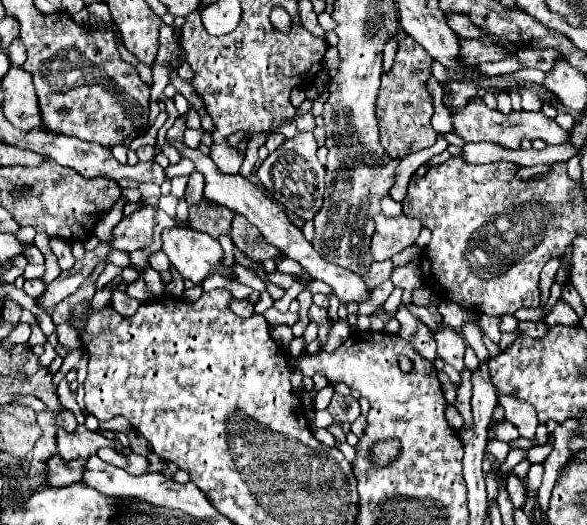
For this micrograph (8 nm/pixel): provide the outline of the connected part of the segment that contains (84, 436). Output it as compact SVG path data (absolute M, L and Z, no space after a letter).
M78 426L74 434L68 434L66 430L58 432L58 452L60 456L68 460L78 460L78 458L88 458L98 452L102 446L110 446L116 452L122 452L122 444L118 440L108 440L98 432L90 432L86 426Z

